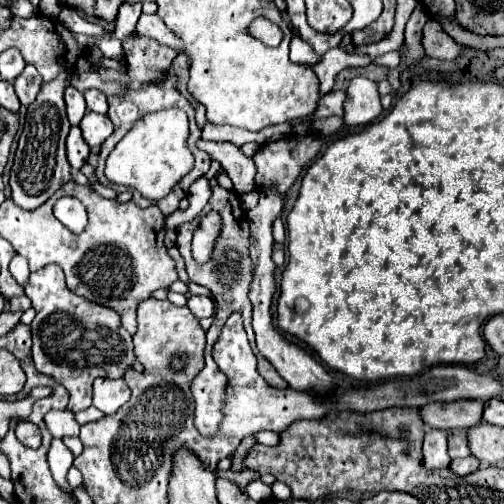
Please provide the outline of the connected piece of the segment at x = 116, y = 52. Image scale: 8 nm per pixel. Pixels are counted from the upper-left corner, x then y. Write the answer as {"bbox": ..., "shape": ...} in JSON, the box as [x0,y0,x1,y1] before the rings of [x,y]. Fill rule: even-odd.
{"bbox":[96,39,124,61],"shape":[[[98,39],[98,41],[96,41],[96,47],[100,47],[100,51],[104,53],[104,57],[108,57],[108,59],[118,59],[118,61],[122,61],[122,57],[124,57],[121,40]]]}

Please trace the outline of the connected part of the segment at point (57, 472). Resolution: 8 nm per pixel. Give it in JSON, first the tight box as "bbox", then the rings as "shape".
{"bbox":[48,439,74,491],"shape":[[[52,439],[52,445],[48,449],[48,463],[50,463],[50,471],[56,479],[56,483],[64,489],[64,491],[72,491],[68,481],[66,481],[66,473],[72,467],[74,455],[70,453],[70,449],[62,443],[62,439]]]}

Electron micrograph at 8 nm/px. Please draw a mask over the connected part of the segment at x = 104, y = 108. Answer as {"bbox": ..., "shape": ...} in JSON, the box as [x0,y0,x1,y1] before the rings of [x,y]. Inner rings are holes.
{"bbox":[84,89,108,115],"shape":[[[88,89],[84,93],[86,97],[86,105],[88,105],[88,111],[94,111],[94,113],[102,113],[106,115],[108,113],[108,101],[106,101],[106,95],[98,89]]]}

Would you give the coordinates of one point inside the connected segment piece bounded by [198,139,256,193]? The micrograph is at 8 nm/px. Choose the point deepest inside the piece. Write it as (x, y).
(240, 168)

